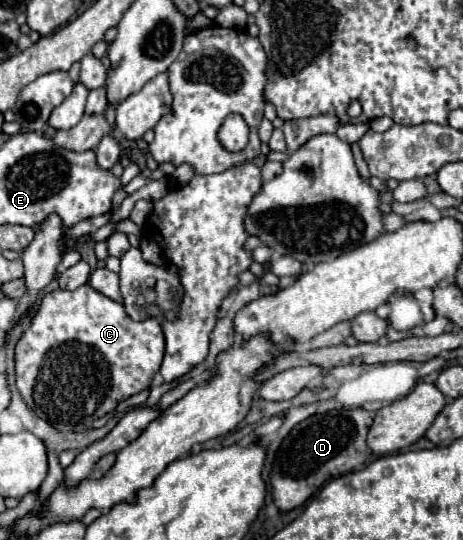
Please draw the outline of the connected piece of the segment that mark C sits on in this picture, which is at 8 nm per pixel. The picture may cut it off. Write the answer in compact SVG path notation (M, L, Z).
M82 285L74 291L56 289L42 297L30 327L16 343L16 387L38 417L48 423L52 421L60 431L78 433L90 429L96 419L112 413L120 401L146 389L150 379L158 373L162 357L164 333L154 317L136 323L126 315L124 305L104 297L90 285Z

